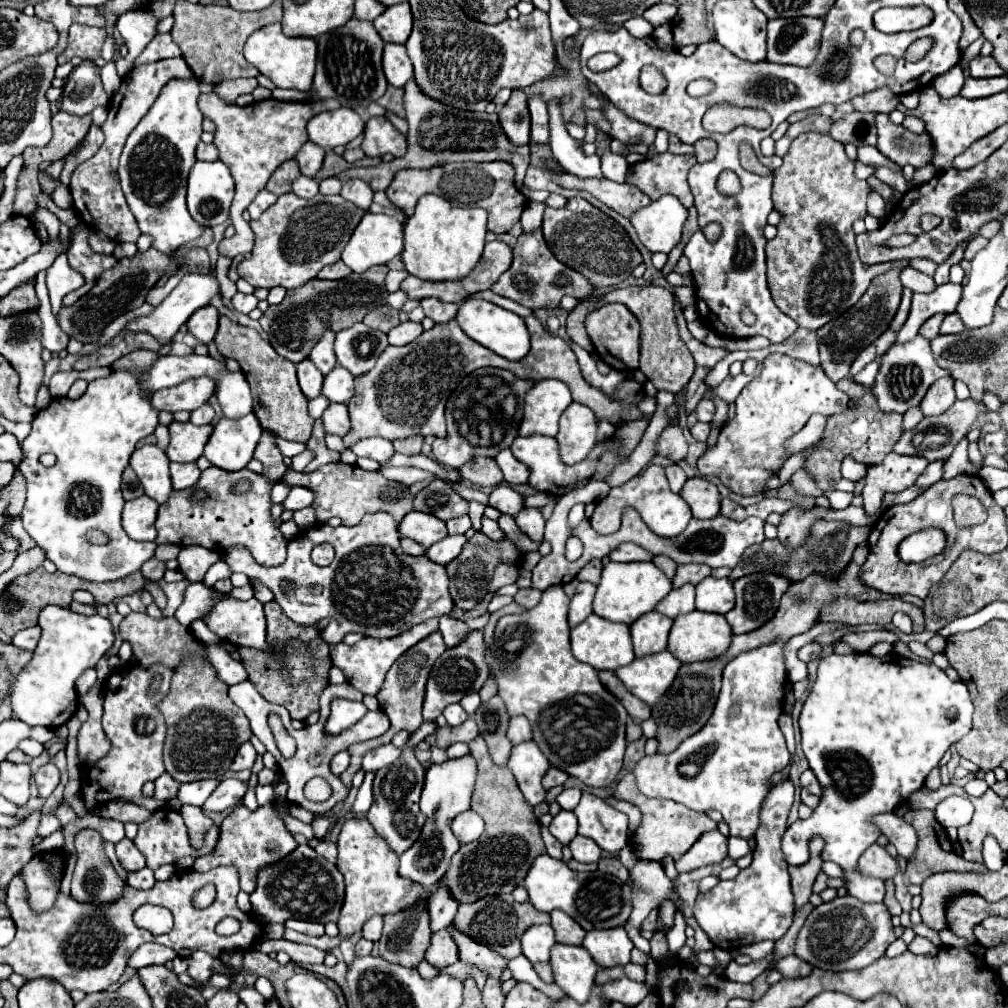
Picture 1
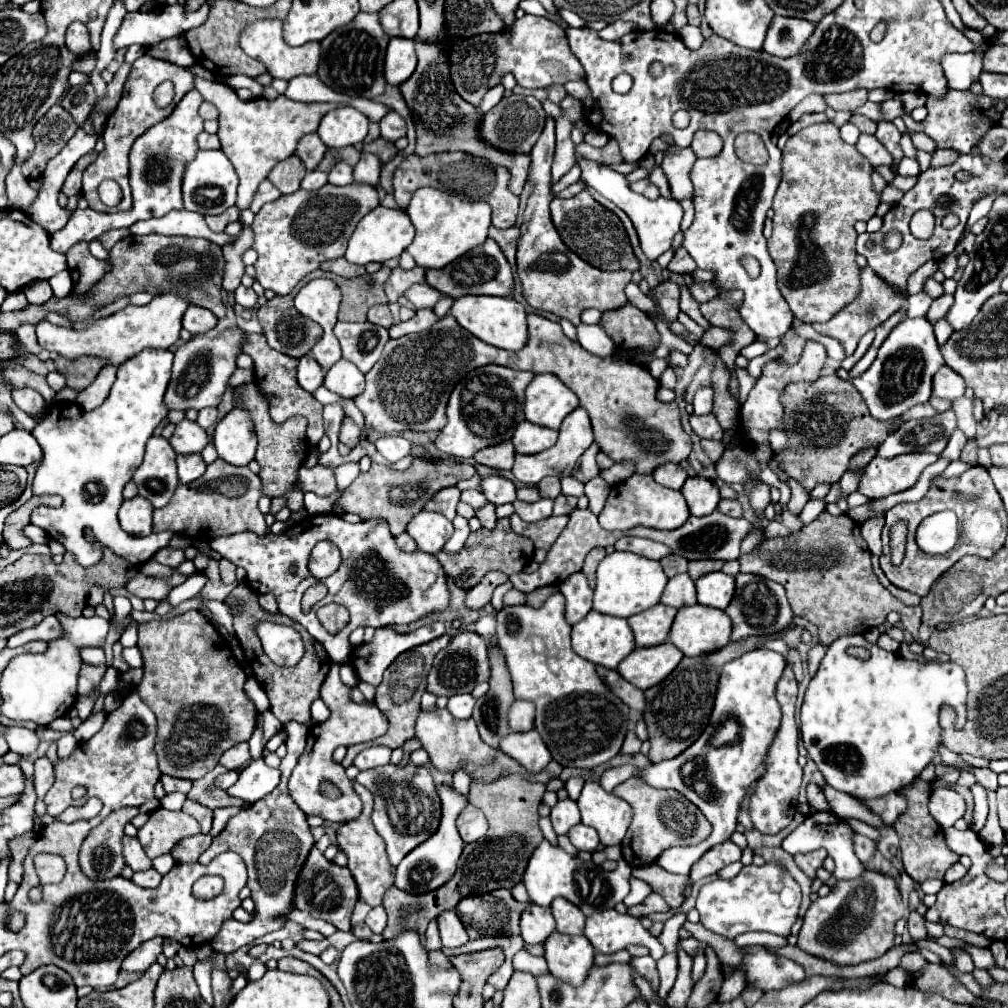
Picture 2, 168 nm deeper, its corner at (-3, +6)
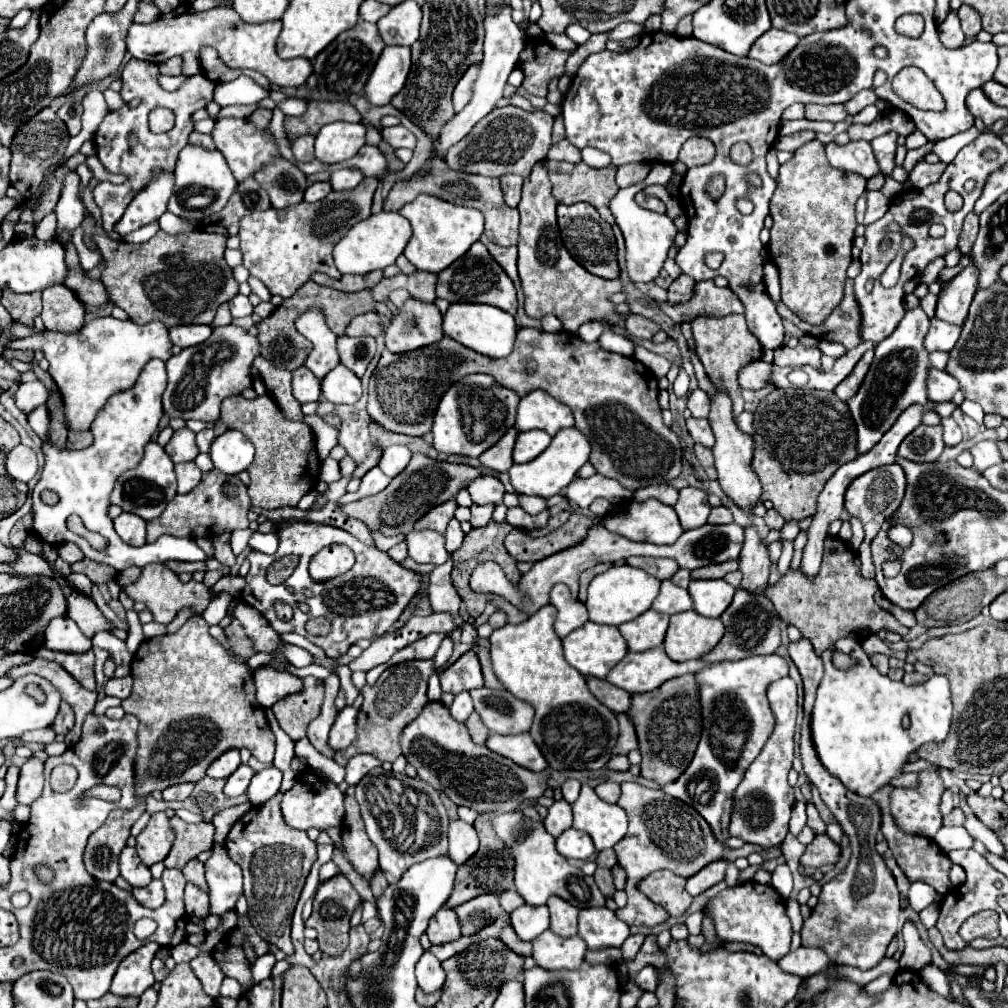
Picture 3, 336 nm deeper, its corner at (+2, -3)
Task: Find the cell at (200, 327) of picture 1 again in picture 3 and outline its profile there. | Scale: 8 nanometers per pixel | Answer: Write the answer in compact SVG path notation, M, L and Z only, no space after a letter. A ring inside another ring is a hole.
M176 326L176 328L170 328L170 340L172 344L180 346L180 348L190 348L190 346L196 346L196 344L202 344L208 336L212 334L212 328L210 326Z

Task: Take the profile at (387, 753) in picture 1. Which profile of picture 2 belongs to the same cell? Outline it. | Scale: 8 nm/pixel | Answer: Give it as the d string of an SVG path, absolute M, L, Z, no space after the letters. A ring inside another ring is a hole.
M369 747L365 751L361 751L355 757L355 767L363 769L371 769L371 767L379 767L379 765L387 765L391 761L391 749L389 747Z

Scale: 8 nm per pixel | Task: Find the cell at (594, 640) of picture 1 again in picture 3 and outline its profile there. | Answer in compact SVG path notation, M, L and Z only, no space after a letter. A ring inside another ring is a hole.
M586 622L564 640L564 658L584 676L604 678L628 652L626 640L616 626Z

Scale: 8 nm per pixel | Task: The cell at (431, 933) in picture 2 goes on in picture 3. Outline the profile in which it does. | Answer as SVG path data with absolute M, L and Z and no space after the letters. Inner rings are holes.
M428 950L420 958L420 962L416 964L416 978L418 978L418 986L426 994L432 994L444 986L446 976L444 976L444 970L440 966L440 960L434 954L430 954Z

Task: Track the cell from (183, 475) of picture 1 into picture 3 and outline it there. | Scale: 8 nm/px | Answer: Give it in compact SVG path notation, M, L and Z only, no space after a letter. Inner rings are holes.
M194 462L178 464L174 470L178 476L178 494L188 494L192 488L198 486L198 482L202 478L202 472Z

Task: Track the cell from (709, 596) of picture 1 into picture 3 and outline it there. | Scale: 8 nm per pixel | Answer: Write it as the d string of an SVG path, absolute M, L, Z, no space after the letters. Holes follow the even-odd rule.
M692 580L688 592L694 600L694 610L708 618L720 618L724 608L730 606L736 588L726 580Z

